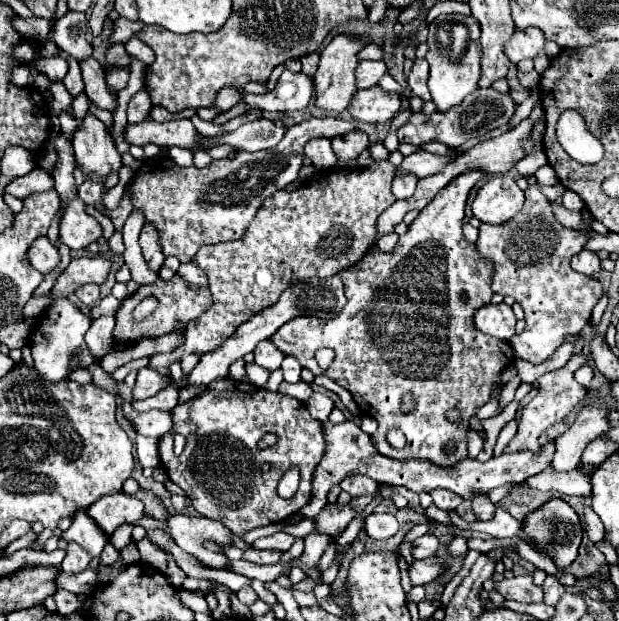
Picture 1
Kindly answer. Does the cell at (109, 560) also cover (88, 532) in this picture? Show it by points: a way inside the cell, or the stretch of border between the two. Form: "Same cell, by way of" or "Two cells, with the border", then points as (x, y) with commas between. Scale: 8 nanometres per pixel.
Two cells, with the border (100, 557), (103, 548), (109, 541)

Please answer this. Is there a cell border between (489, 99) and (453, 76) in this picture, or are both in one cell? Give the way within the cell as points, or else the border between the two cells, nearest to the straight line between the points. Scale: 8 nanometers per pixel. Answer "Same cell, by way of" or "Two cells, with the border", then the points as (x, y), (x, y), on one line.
Two cells, with the border (437, 111), (444, 112), (450, 110), (453, 106), (460, 106), (460, 103), (463, 103), (463, 100), (468, 95), (474, 94), (478, 89), (480, 89)

